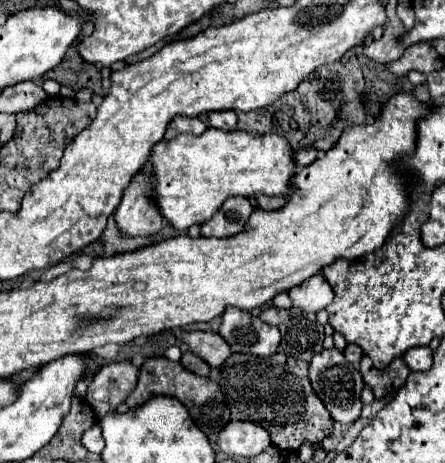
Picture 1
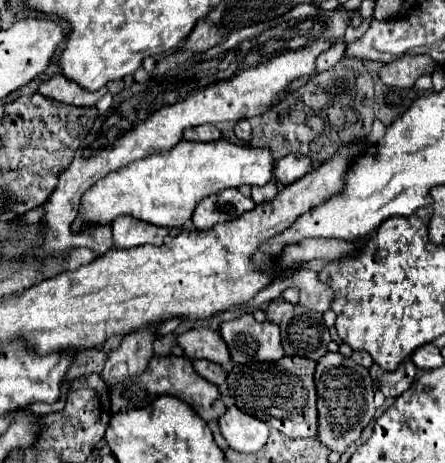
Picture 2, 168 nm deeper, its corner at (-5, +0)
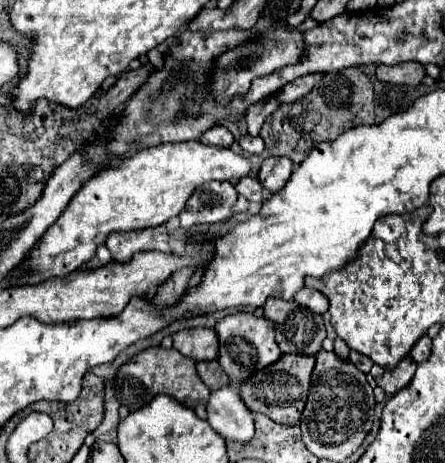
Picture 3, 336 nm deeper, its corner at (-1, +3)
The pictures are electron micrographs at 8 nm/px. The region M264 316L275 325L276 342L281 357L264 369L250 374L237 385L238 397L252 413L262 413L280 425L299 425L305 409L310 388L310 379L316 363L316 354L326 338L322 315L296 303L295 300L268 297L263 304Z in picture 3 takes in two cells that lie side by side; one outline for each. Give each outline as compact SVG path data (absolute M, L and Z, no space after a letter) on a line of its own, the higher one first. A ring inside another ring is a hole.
M268 297L263 304L264 316L275 325L276 342L281 354L314 355L320 351L326 338L325 324L322 315L312 309L296 303L295 300Z
M281 354L279 360L250 374L237 385L238 397L252 413L262 413L280 425L299 425L305 409L310 379L316 363L314 355Z

